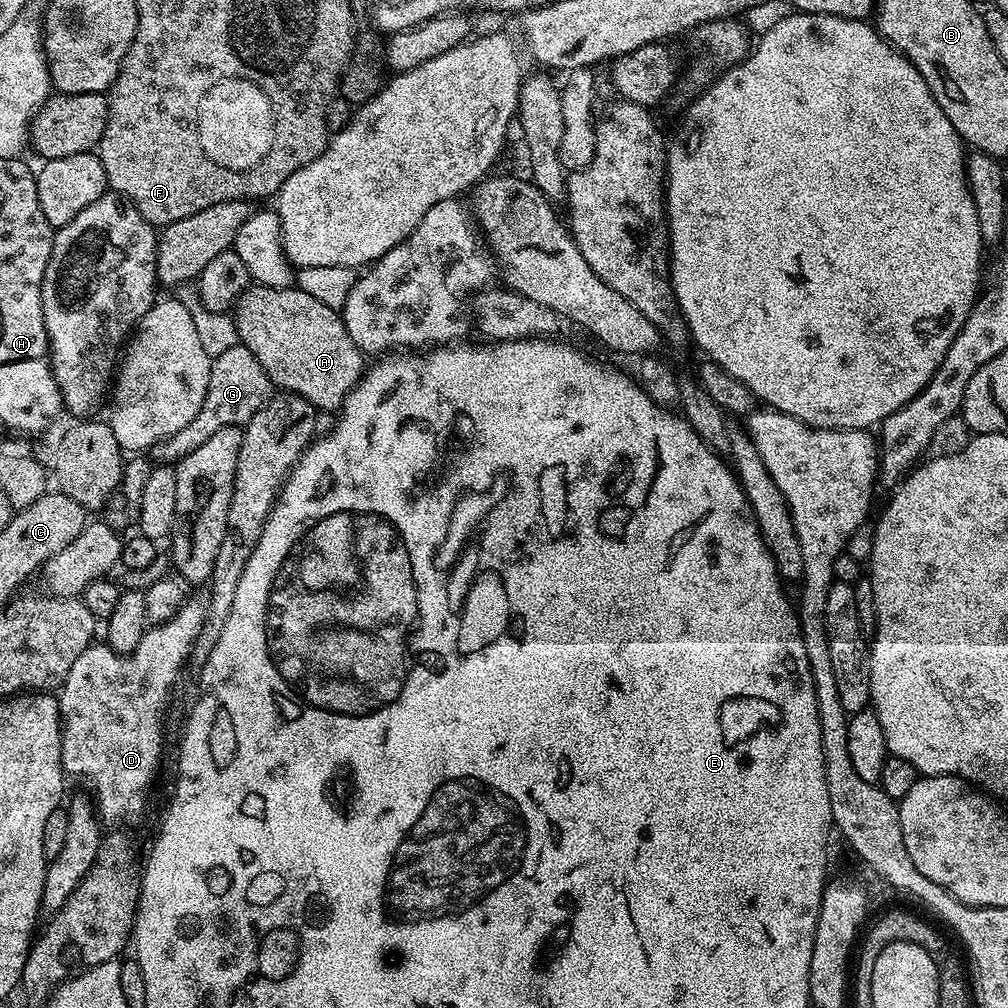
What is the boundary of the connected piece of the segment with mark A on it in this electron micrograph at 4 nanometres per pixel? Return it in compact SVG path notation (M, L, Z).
M251 285L237 300L232 317L239 343L258 359L273 387L303 397L319 411L337 411L366 371L365 355L350 338L341 313L322 304L300 287L272 288Z

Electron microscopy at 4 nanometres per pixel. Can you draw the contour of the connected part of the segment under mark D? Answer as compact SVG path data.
M189 599L180 605L174 618L152 624L142 634L142 642L127 654L115 652L104 642L89 644L70 666L64 683L58 689L60 701L60 749L62 766L69 777L81 776L88 783L87 791L105 825L120 826L139 818L148 804L148 791L156 780L160 759L164 756L164 711L172 696L172 687L180 680L184 663L189 663L192 647L208 616L203 603Z

